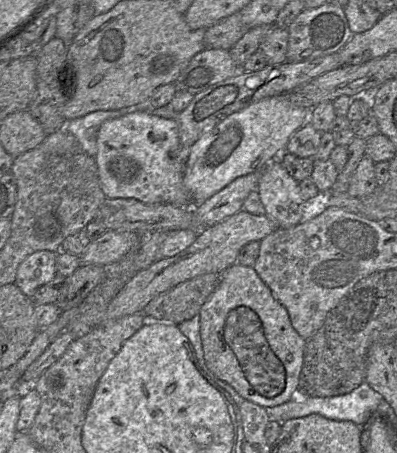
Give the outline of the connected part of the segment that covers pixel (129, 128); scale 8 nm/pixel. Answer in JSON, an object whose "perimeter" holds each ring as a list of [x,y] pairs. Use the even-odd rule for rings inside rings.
{"perimeter":[[[136,111],[106,120],[97,134],[95,161],[101,189],[110,199],[135,199],[145,204],[171,204],[193,207],[191,195],[184,185],[184,168],[190,149],[181,148],[179,127],[174,119],[165,119],[147,111]]]}

